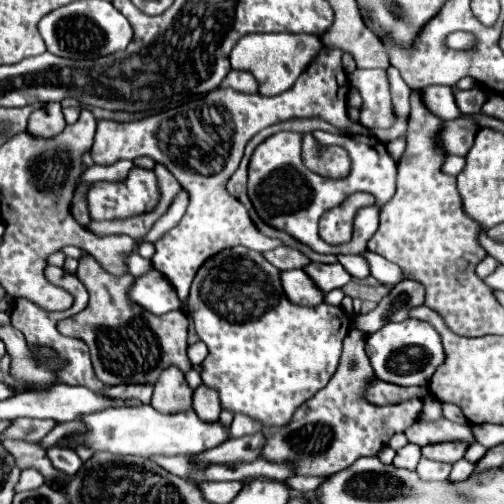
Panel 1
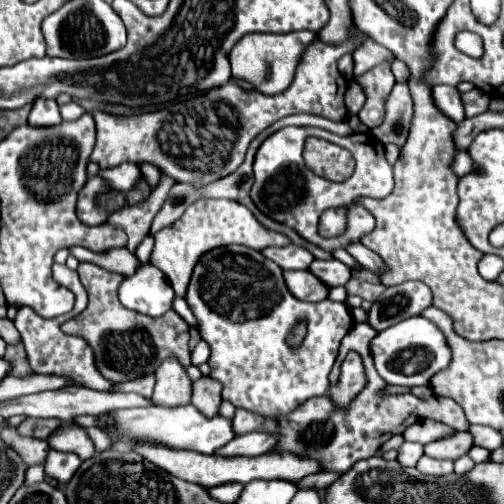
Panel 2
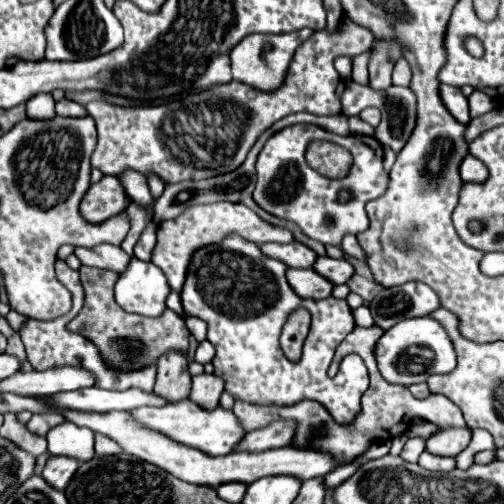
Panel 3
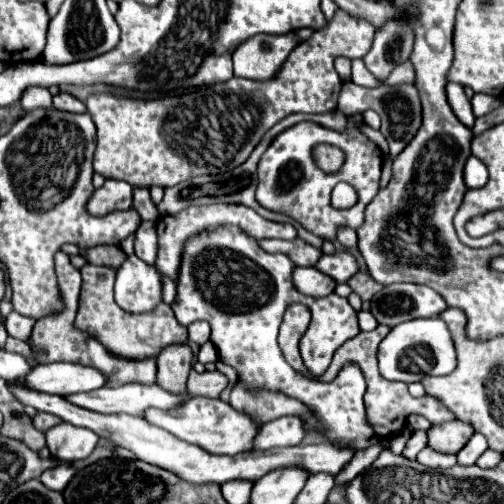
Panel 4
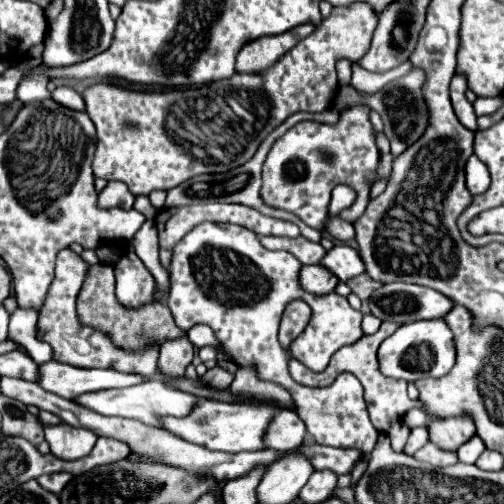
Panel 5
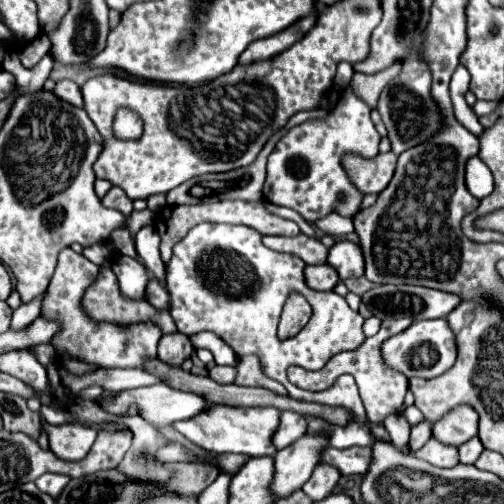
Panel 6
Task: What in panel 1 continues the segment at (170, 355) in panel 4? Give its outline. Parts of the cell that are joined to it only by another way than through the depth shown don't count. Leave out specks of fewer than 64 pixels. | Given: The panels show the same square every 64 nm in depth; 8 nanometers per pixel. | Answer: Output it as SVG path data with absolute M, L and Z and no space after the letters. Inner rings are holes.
M166 368L154 386L152 408L164 414L188 412L192 408L192 390L188 388L184 374L178 368Z

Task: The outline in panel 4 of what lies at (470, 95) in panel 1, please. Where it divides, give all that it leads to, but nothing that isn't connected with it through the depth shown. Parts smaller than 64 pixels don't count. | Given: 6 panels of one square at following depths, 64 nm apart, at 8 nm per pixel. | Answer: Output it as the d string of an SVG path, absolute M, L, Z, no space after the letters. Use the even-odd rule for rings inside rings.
M475 93L470 101L476 117L485 116L502 104L499 99L484 93Z

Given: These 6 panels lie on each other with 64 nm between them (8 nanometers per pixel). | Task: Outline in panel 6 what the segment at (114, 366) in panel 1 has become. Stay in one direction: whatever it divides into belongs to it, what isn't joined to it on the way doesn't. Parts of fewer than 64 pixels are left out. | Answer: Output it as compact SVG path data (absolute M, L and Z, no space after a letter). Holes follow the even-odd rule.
M100 266L100 272L96 276L96 280L86 288L84 292L84 298L82 298L82 308L86 312L86 316L90 320L96 320L96 322L108 322L108 324L116 324L118 328L122 330L128 330L132 324L140 324L140 322L152 322L156 326L160 326L162 334L174 334L178 332L176 330L176 324L170 316L168 310L158 310L154 308L152 304L144 302L144 300L124 300L120 296L120 290L118 290L118 280L112 272L110 266Z

